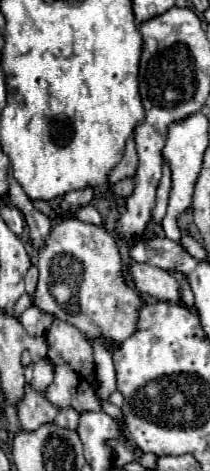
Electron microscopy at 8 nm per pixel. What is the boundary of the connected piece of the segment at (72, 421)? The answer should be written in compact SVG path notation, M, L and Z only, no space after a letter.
M71 407L67 409L59 409L59 415L55 417L55 423L65 427L65 429L77 429L77 423L79 423L79 413Z

